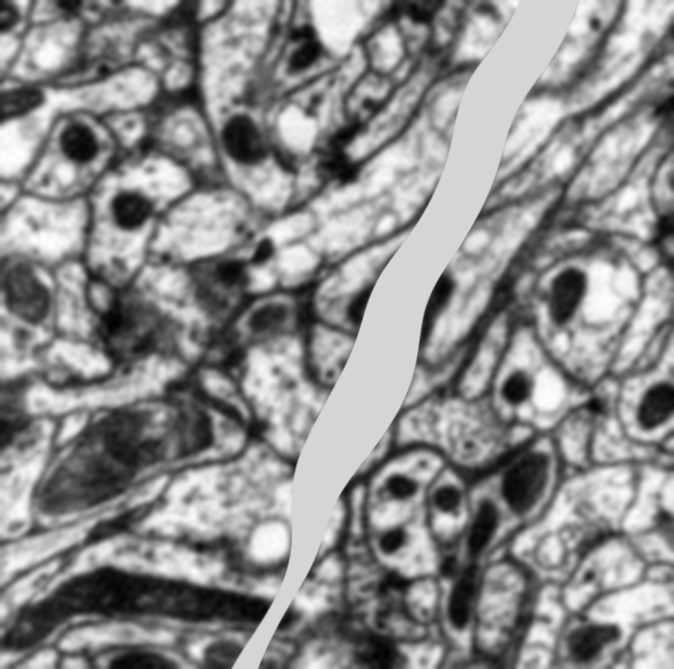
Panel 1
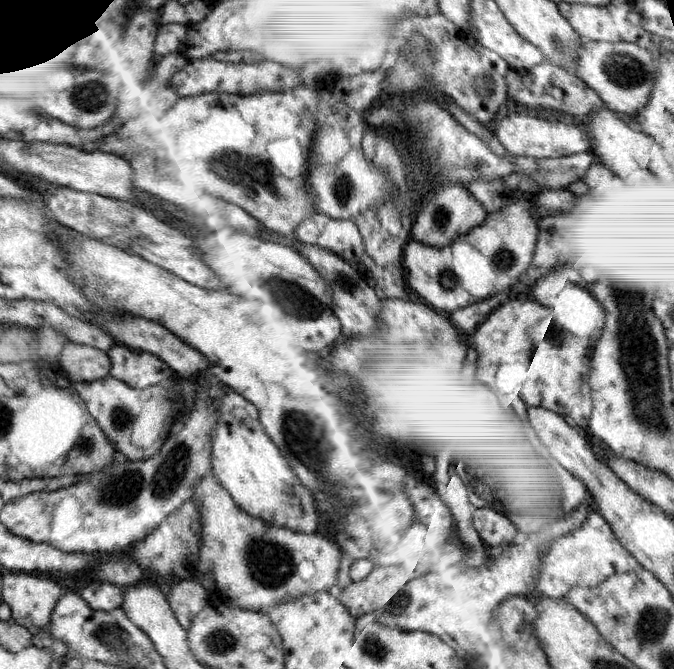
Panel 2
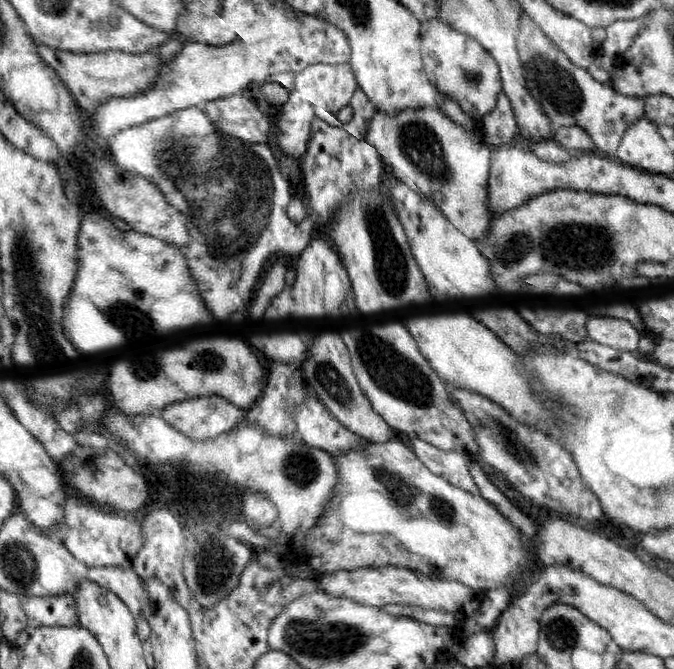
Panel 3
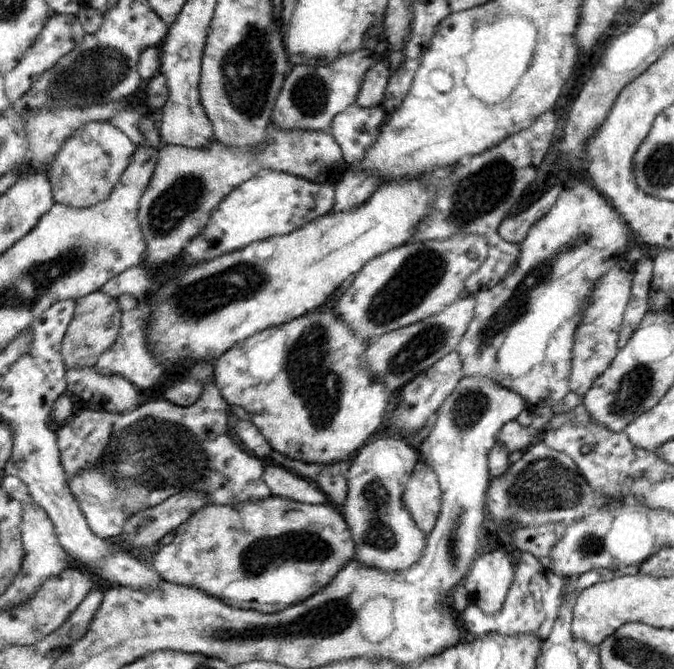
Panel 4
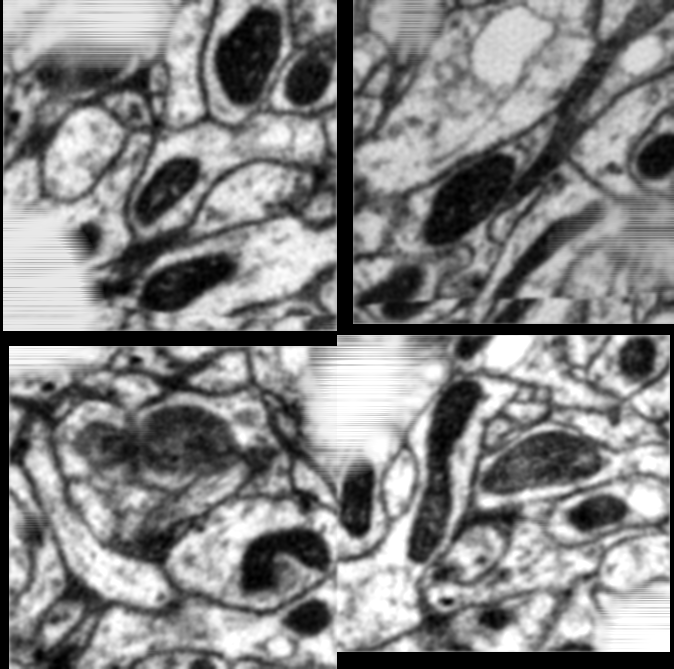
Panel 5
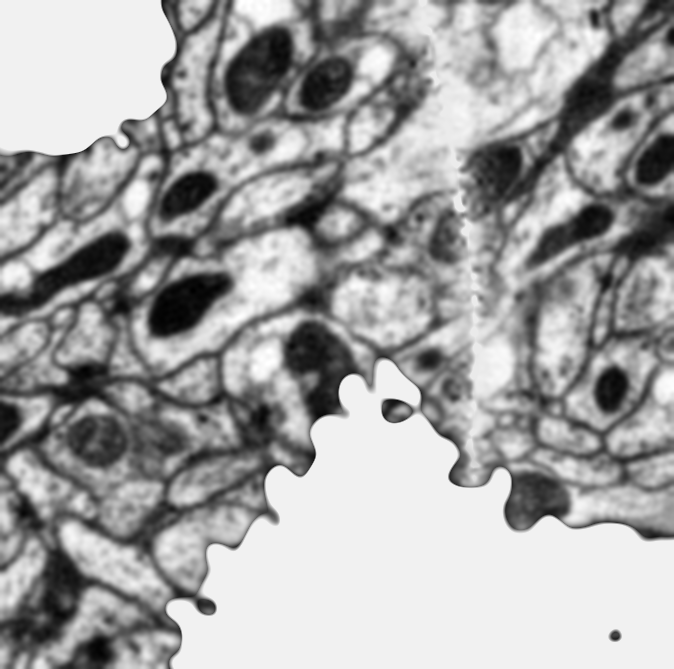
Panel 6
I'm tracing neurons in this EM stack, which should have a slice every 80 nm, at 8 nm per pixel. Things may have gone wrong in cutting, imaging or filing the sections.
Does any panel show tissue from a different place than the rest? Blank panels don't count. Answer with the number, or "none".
none

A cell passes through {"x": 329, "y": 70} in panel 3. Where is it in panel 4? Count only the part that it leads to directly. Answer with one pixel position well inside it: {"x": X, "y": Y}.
{"x": 97, "y": 327}

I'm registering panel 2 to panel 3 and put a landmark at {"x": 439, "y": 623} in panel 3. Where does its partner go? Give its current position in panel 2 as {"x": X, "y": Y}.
{"x": 206, "y": 57}

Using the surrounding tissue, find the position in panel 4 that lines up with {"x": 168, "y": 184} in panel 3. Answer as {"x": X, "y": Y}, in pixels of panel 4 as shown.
{"x": 139, "y": 502}

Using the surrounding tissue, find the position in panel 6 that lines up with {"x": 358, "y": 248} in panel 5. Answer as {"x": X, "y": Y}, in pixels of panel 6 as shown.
{"x": 368, "y": 258}

